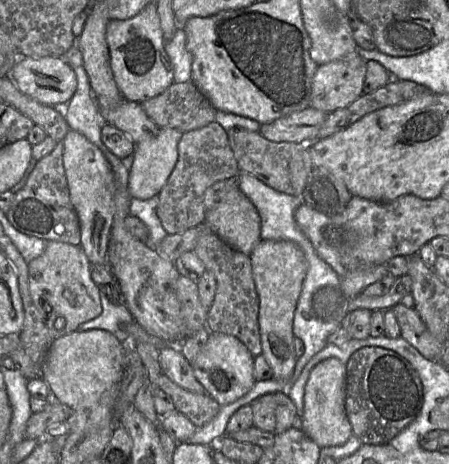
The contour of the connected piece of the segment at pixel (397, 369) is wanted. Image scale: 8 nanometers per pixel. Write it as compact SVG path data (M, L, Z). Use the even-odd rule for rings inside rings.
M365 346L355 351L346 363L345 410L353 434L363 444L390 442L418 417L423 402L424 390L418 372L397 352Z

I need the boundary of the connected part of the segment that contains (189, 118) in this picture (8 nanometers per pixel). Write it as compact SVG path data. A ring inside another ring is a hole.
M192 81L172 83L163 93L142 104L146 115L160 128L174 128L182 133L196 130L215 122L217 109Z

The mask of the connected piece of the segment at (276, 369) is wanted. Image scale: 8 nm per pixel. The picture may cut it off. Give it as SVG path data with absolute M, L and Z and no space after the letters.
M261 239L249 255L253 279L259 298L258 324L262 354L273 373L273 378L290 382L297 357L294 349L293 320L308 262L303 250L294 242Z

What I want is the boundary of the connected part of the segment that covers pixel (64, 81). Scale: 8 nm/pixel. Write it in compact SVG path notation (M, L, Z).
M20 57L10 78L24 95L54 108L68 103L77 89L76 74L64 57Z

